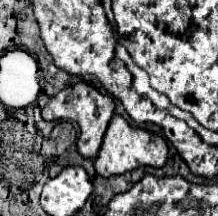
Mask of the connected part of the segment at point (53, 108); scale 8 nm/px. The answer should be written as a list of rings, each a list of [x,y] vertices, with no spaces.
[[[78,81],[76,85],[70,85],[62,91],[58,91],[50,101],[42,107],[42,117],[46,121],[50,119],[68,119],[68,121],[78,121],[80,123],[80,139],[78,139],[78,151],[84,157],[96,157],[102,137],[106,133],[106,127],[114,115],[114,99],[108,93],[98,91],[94,85],[86,81]]]

